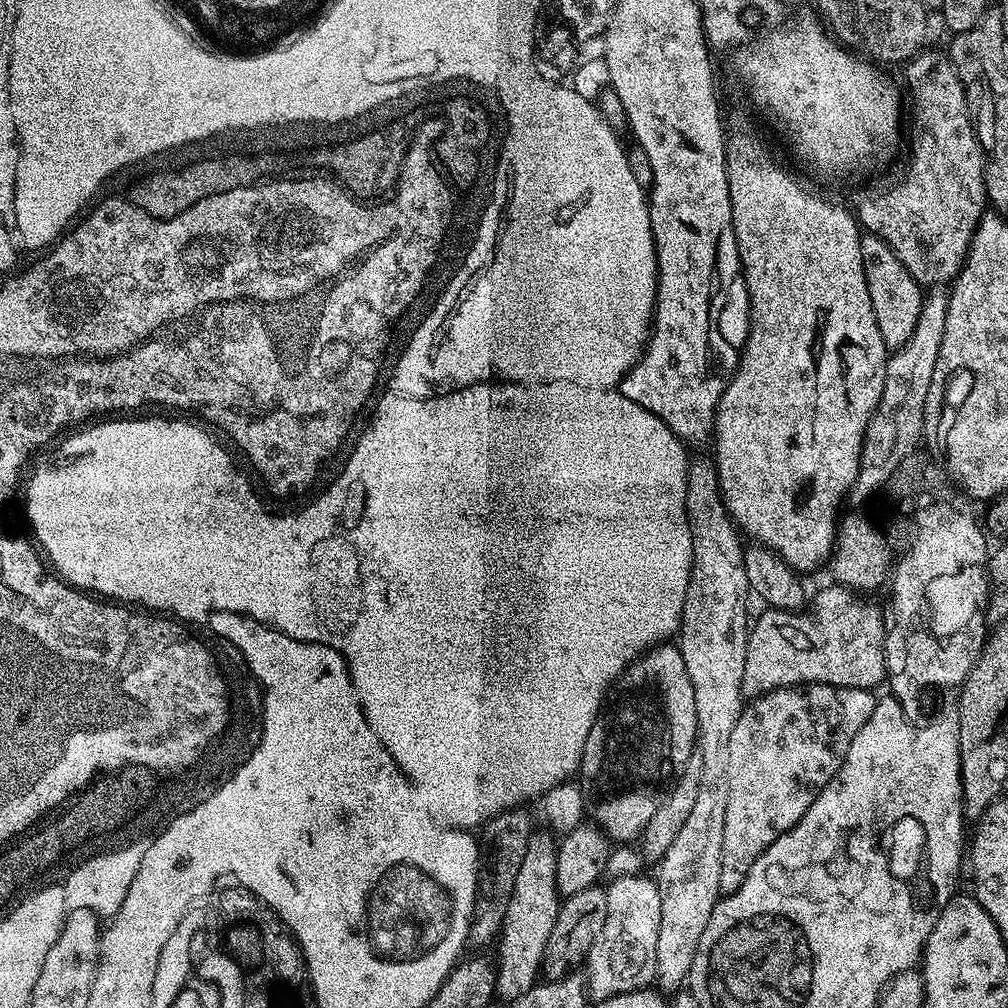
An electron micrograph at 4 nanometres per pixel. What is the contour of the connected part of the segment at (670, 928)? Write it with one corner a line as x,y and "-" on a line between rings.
709,789
700,790
686,821
679,828
666,854
658,862
658,874
654,878
656,889
659,892
659,926
655,955
656,980
658,984
672,988
671,990
681,987
687,981
690,966
693,964
694,952
698,942
701,941
702,931
706,930
706,923
710,920
713,907
720,899
720,887
723,885
720,872
724,840
724,802
720,800
719,793
715,789

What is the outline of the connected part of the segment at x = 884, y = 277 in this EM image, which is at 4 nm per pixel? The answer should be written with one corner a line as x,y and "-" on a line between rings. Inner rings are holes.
861,235
862,266
866,274
866,286
870,290
870,302
874,306
874,318
882,330
884,344
892,350
905,344
912,337
918,314
924,305
925,293
921,285
902,266
900,259
890,250
890,246
880,236

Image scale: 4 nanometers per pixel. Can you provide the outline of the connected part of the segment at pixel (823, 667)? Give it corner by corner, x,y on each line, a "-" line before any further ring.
831,586
832,588
824,588
816,596
816,614
812,617
808,616
803,620
800,617
799,611
785,612
781,609
769,607
768,612
764,612
756,621
753,622
752,628
747,633
748,645
746,646
745,656
745,673
742,674
740,695
741,697
748,698
764,698
769,694
775,693
777,690
783,690
786,688
795,688
797,686
803,686
805,684
833,684
839,688
866,688
869,690
875,689
875,684
878,686
885,683
881,673
881,619
876,613
871,613
869,609
863,607
863,605
857,600
857,597
853,595
849,589
841,586

